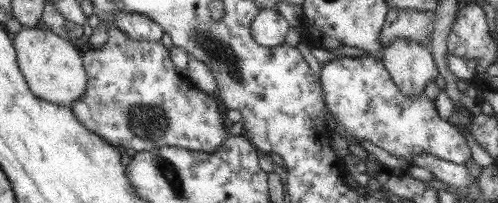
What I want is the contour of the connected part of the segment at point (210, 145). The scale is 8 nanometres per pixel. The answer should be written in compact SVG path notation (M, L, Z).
M110 20L109 22L109 38L107 42L103 44L99 49L90 49L84 47L82 49L82 60L88 77L88 83L86 93L82 97L75 101L72 105L72 111L75 118L79 120L89 131L92 131L96 135L99 135L107 144L115 146L120 150L126 151L127 149L133 149L135 152L139 151L150 151L153 149L159 149L161 147L179 147L189 151L201 151L211 154L212 152L218 151L218 148L226 143L229 137L232 137L227 133L228 126L226 125L225 119L223 119L223 113L219 111L219 102L215 96L205 94L201 92L196 86L192 84L184 74L177 73L171 58L169 58L169 50L163 46L163 42L150 42L147 40L139 41L131 39L125 32L117 28L117 24Z

